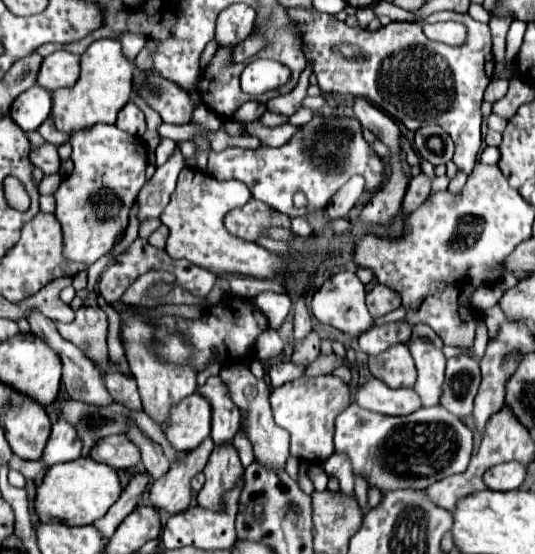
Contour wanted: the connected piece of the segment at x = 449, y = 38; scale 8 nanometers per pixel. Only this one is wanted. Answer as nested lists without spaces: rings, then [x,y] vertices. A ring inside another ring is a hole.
[[[416,16],[416,22],[422,24],[424,34],[426,34],[430,40],[444,42],[444,44],[450,44],[450,46],[458,46],[458,44],[463,44],[466,40],[467,30],[463,24],[453,21],[428,24],[428,22],[424,22],[420,16]]]

